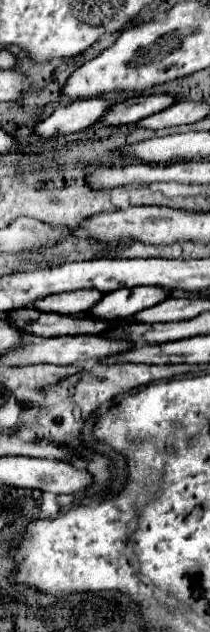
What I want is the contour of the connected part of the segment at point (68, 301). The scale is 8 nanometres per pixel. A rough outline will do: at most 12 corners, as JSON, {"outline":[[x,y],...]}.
{"outline":[[76,289],[38,299],[42,311],[80,315],[104,297],[98,289]]}

